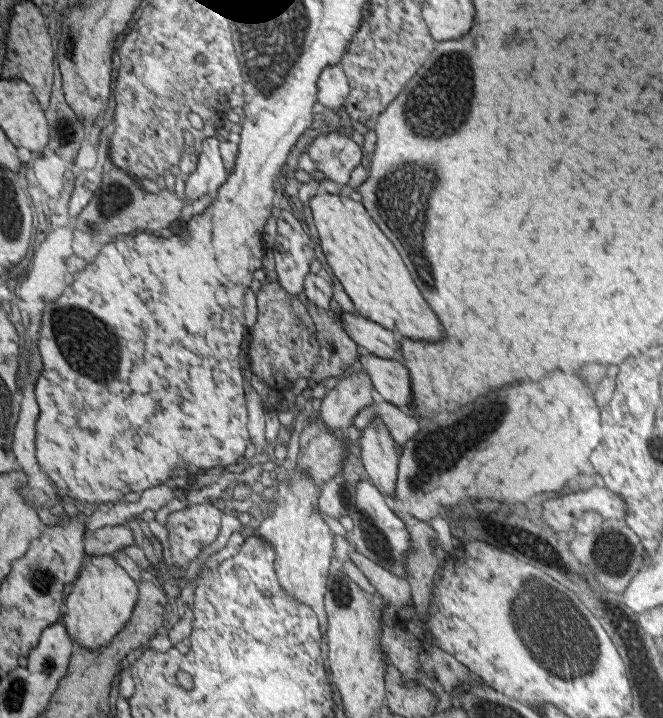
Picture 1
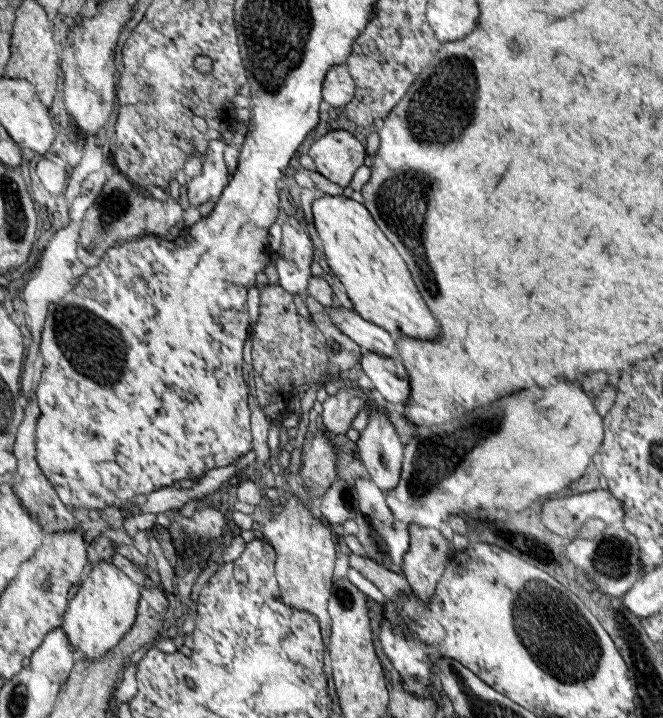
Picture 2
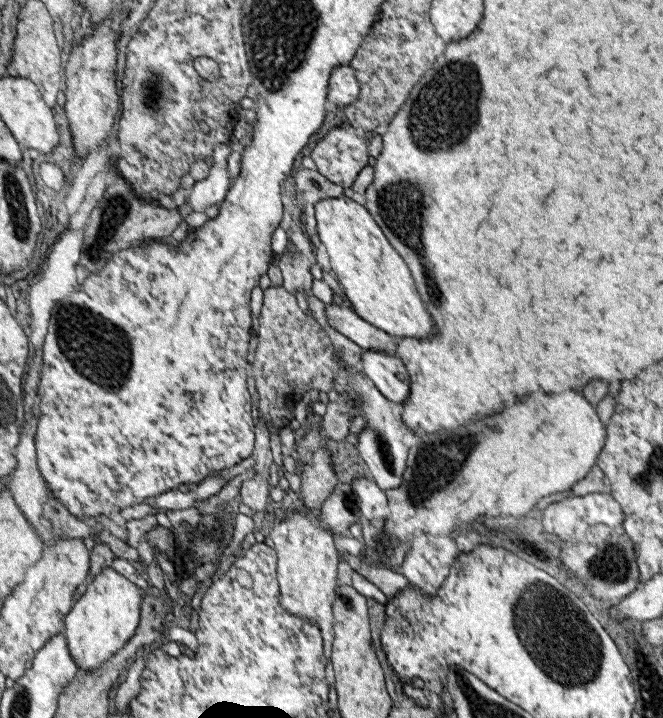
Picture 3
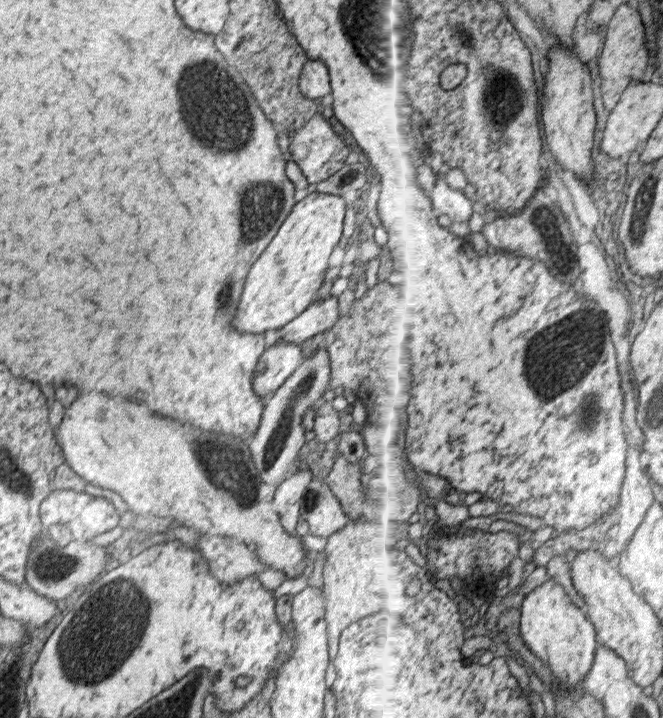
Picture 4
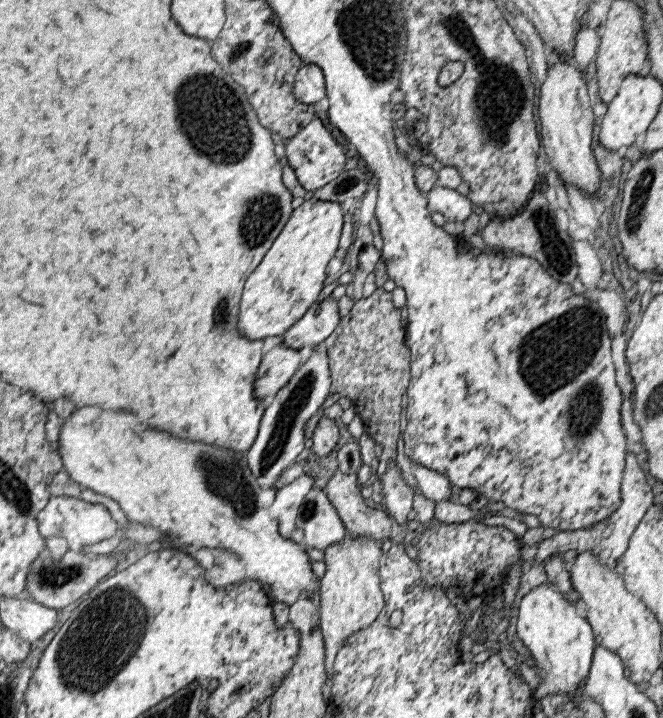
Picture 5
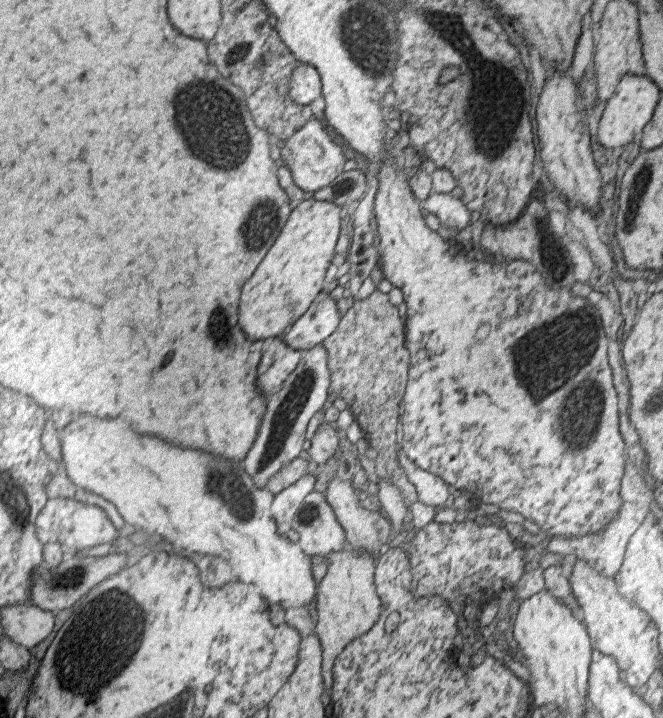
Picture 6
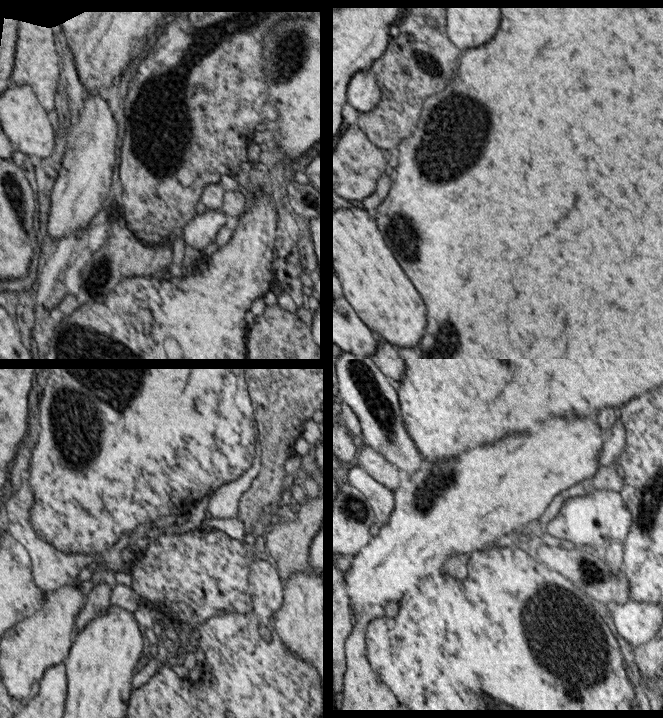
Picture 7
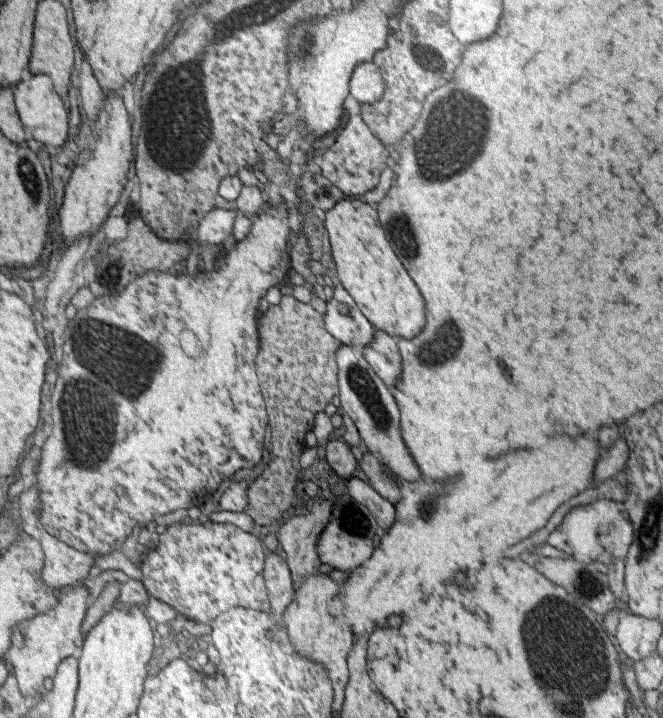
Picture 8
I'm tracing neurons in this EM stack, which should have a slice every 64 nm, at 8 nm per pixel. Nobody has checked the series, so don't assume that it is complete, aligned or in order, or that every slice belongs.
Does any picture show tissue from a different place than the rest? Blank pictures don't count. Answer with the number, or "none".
none

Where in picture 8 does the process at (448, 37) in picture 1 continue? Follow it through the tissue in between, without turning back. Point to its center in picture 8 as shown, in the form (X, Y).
(475, 11)

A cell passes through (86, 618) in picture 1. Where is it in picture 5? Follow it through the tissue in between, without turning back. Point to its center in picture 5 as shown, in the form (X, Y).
(554, 632)

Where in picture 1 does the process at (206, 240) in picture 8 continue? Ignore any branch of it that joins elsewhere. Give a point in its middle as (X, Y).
(213, 174)

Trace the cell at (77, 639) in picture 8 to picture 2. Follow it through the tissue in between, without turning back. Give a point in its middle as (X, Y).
(37, 602)

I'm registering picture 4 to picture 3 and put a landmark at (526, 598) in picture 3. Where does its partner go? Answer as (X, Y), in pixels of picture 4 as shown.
(136, 593)

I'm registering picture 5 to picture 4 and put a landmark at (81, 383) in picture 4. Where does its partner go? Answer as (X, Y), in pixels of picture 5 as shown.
(81, 388)

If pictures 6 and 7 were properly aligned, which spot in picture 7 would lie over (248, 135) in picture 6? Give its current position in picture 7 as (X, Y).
(415, 143)

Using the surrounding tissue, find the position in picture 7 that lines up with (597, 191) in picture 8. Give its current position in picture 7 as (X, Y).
(598, 199)

